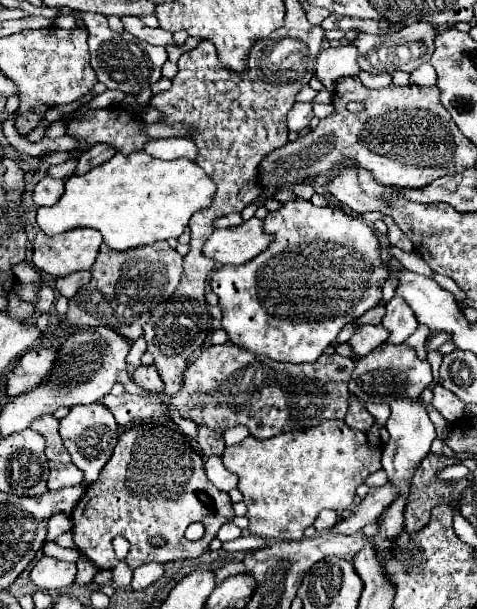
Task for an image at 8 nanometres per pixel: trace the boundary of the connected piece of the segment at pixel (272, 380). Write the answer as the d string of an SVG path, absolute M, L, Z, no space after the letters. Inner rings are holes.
M231 343L213 345L187 365L183 385L177 393L151 393L151 399L123 393L119 397L105 395L101 403L109 407L117 423L125 429L137 425L165 425L171 421L171 407L195 425L205 425L213 431L227 431L245 425L249 435L269 439L279 433L303 431L317 427L329 419L345 419L349 391L347 383L355 369L355 361L341 355L321 355L317 363L277 363L263 355L241 351Z

